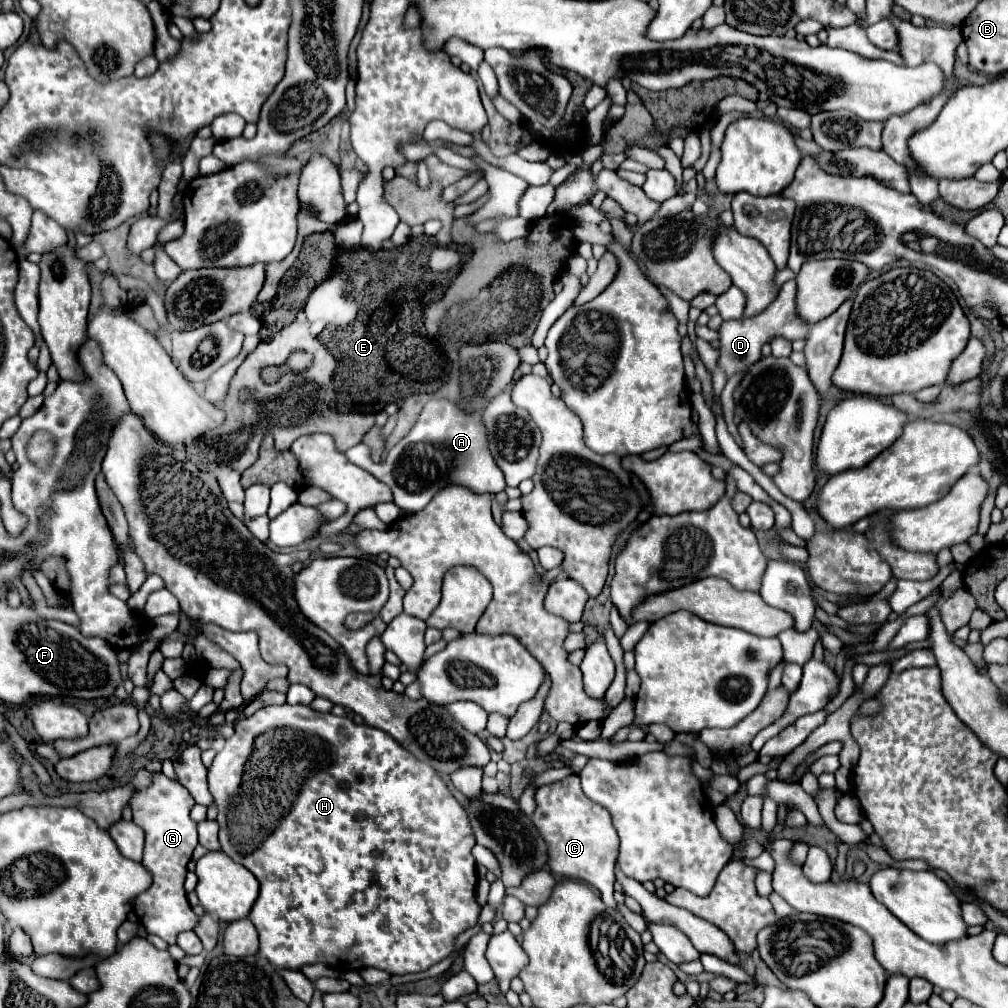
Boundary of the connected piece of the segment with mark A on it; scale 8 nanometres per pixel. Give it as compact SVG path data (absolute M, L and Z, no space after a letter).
M450 400L426 402L408 436L394 444L386 460L374 464L370 472L390 486L394 504L404 512L422 510L446 484L462 484L476 494L498 494L506 488L502 470L498 470L492 454L486 450L486 428L482 416L462 412Z

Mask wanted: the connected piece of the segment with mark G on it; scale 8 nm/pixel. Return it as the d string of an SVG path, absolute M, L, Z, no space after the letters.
M162 772L152 774L152 786L136 790L132 798L134 824L140 824L146 836L142 864L152 874L152 886L136 896L134 910L146 932L160 936L168 944L174 944L180 932L192 930L198 922L198 916L192 912L184 892L186 864L198 844L196 824L190 820L190 808L194 804L196 802L190 792L180 782L168 780Z

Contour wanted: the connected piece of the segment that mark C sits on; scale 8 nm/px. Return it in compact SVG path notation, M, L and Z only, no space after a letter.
M576 774L540 786L536 790L536 810L530 816L534 828L538 828L542 840L548 846L548 866L556 876L572 878L590 884L600 892L606 906L616 908L614 900L614 864L618 856L618 834L612 826L612 818L594 800L586 798Z

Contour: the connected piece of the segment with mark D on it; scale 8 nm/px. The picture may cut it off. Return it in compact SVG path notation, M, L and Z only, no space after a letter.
M788 280L776 300L758 316L744 316L740 320L728 320L722 322L718 334L720 334L720 358L718 358L718 366L724 370L724 374L730 378L736 372L744 372L748 366L752 366L754 362L762 357L762 346L768 344L774 336L782 336L786 340L796 340L796 338L804 338L808 332L808 326L796 316L796 306L794 306L794 294L796 294L796 282Z

